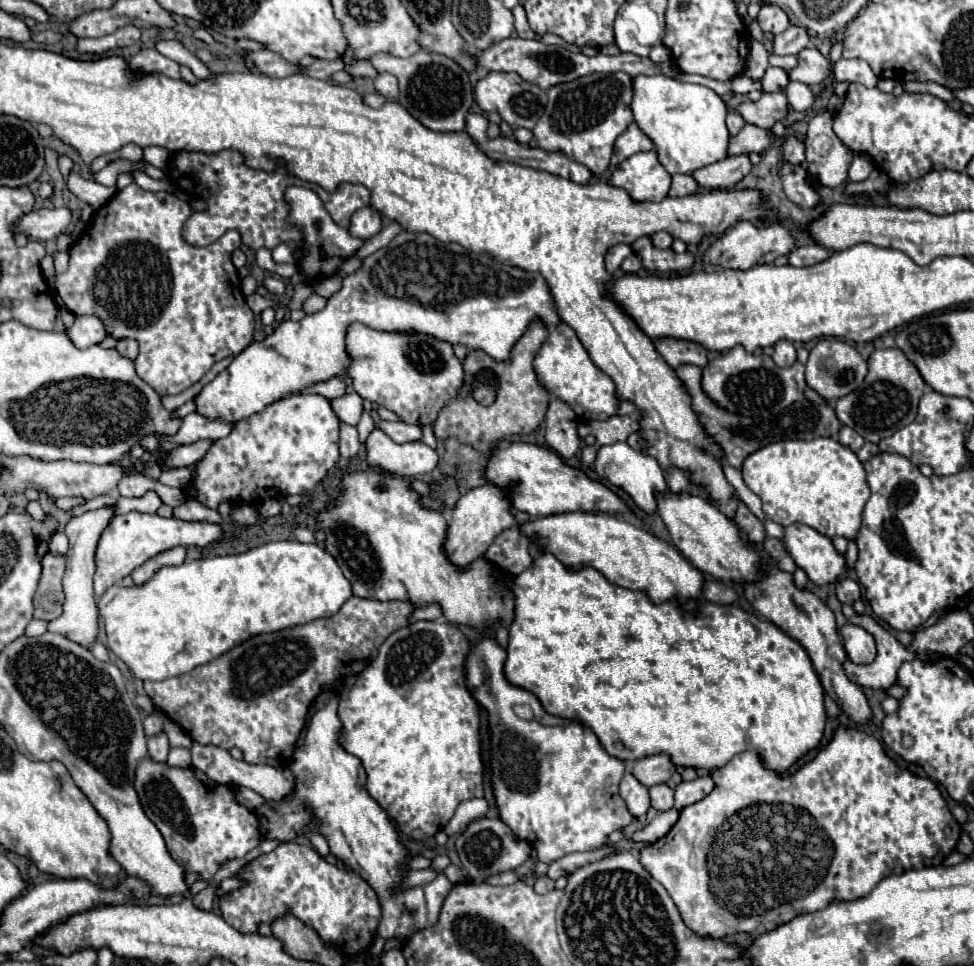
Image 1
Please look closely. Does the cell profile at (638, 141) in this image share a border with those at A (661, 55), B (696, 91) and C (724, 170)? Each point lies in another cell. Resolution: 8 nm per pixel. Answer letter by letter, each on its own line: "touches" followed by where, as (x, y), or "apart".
A: apart
B: touches (645, 134)
C: apart

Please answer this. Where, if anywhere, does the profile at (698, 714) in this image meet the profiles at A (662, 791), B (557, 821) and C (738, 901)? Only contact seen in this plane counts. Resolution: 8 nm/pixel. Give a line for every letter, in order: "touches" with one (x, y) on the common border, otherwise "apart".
A: apart
B: touches (599, 740)
C: touches (750, 750)

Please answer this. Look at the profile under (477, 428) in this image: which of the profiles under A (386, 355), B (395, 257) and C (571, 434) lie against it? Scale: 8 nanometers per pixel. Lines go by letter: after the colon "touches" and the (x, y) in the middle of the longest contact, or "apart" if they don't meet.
A: touches (451, 398)
B: touches (521, 336)
C: touches (546, 410)

